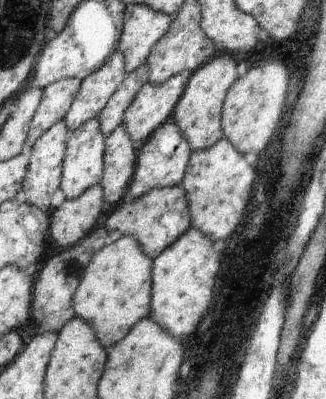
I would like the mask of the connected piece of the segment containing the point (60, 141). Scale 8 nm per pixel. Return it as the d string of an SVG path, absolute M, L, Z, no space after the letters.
M64 120L59 121L47 133L44 133L39 141L30 149L31 158L21 191L21 197L27 203L44 210L51 210L51 199L57 193L57 189L61 189L62 176L64 175L64 159L70 135L71 131L67 127L67 123Z

